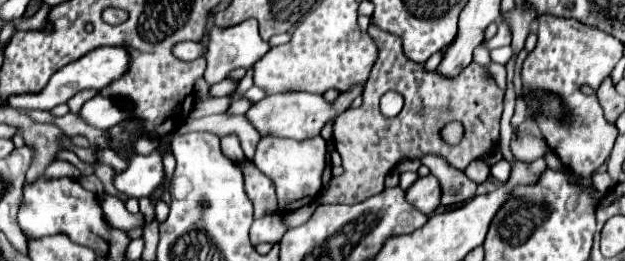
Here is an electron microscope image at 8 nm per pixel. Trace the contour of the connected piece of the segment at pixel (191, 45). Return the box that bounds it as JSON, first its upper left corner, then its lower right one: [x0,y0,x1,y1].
[174,41,202,61]

